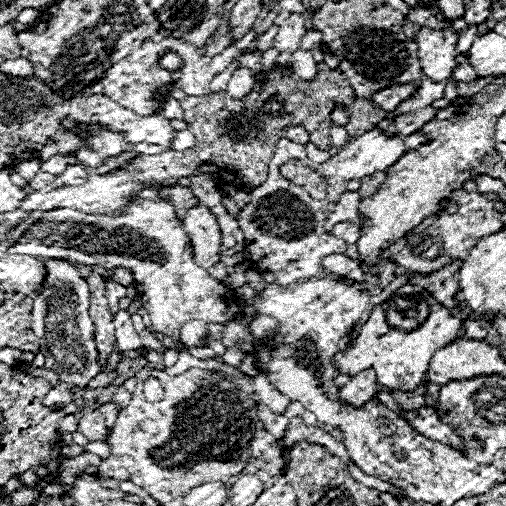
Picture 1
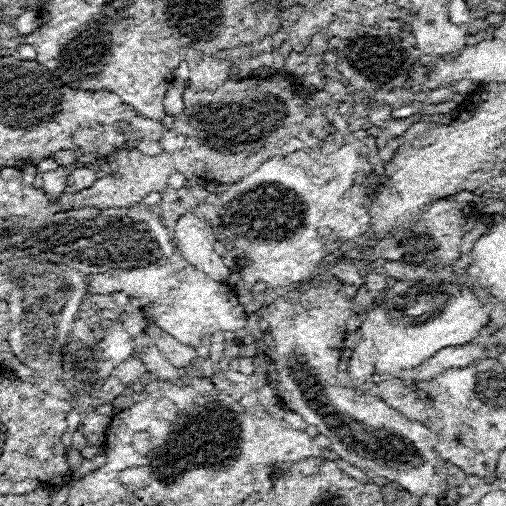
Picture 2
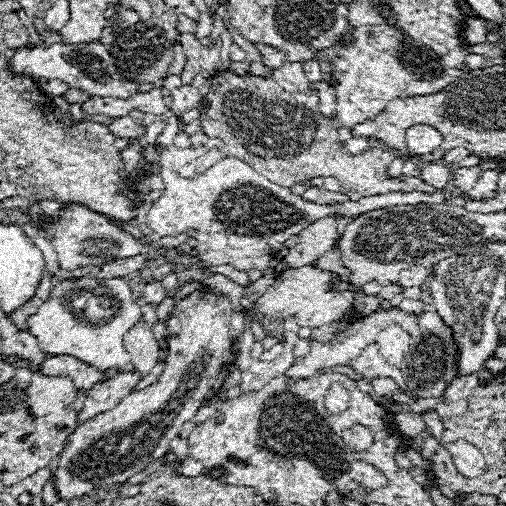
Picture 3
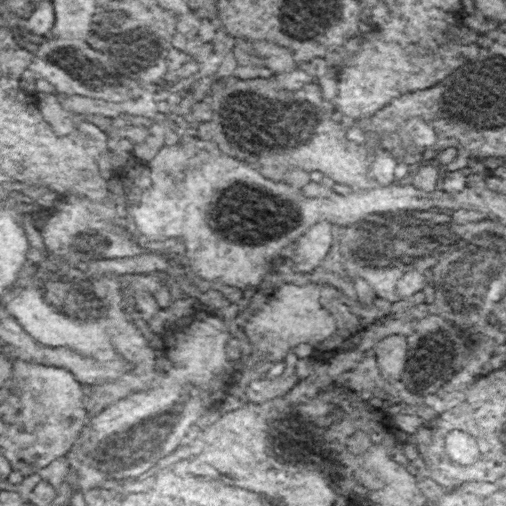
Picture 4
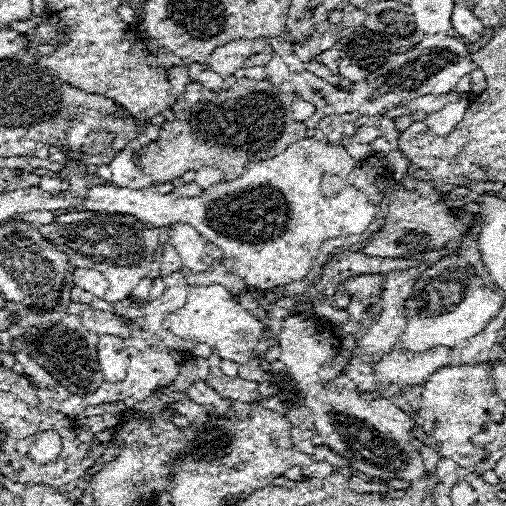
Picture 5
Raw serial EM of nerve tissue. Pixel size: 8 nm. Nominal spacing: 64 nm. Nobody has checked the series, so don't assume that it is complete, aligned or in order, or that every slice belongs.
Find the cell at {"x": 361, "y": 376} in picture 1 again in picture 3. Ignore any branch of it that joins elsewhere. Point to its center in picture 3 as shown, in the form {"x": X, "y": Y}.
{"x": 146, "y": 355}

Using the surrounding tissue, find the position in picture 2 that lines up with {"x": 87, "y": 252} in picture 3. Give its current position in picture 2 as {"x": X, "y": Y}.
{"x": 430, "y": 247}

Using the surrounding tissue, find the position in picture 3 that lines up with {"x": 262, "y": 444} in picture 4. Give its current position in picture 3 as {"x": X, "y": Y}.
{"x": 255, "y": 435}

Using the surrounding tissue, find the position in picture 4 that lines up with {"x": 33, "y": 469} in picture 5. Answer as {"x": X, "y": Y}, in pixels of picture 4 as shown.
{"x": 472, "y": 469}

